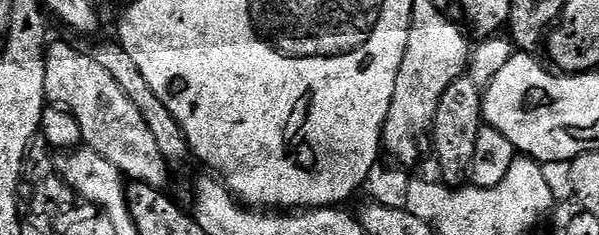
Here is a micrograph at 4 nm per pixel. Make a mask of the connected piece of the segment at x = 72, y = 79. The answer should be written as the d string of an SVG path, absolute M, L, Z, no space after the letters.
M59 41L48 44L45 59L45 98L50 104L72 113L81 123L83 145L104 156L135 183L163 187L169 166L153 139L153 131L141 119L141 111L133 107L133 99L121 91L113 75L97 63L90 52L82 53L71 45Z

